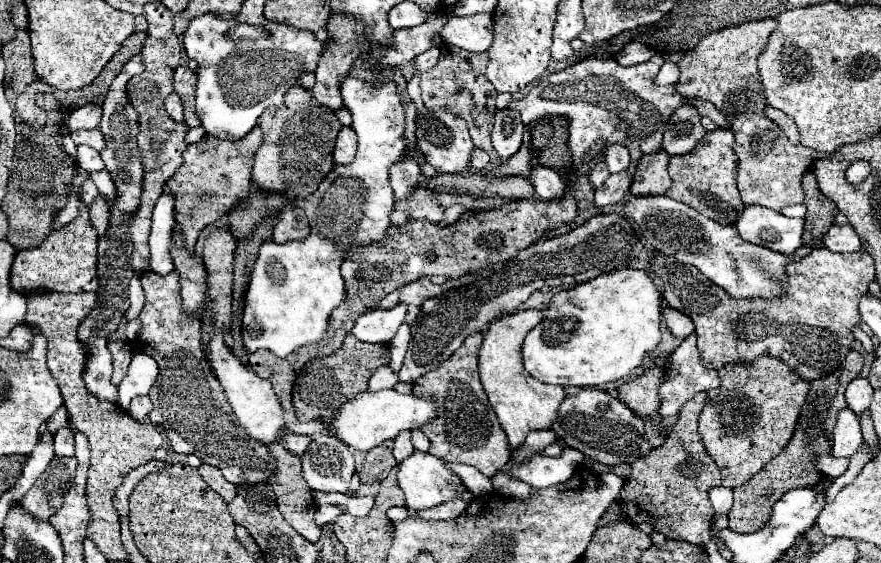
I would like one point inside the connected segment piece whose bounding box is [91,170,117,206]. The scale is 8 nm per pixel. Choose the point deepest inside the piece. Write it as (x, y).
(103, 181)

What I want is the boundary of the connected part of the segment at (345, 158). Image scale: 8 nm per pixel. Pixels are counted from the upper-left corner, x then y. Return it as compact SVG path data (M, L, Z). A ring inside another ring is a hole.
M341 128L337 142L335 142L335 150L333 150L335 164L353 162L355 152L357 152L357 134L353 132L353 128Z

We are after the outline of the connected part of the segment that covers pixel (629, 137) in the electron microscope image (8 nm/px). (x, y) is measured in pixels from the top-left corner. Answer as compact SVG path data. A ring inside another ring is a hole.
M655 54L651 60L643 64L625 68L617 64L617 60L613 58L587 58L571 68L565 68L561 72L543 78L535 88L531 88L531 92L523 100L513 100L509 108L521 112L525 126L547 116L563 118L567 114L569 118L567 146L571 150L574 171L579 176L587 175L594 165L605 161L605 152L613 144L619 142L624 144L631 155L629 168L625 172L611 174L607 178L607 184L603 184L601 190L595 192L595 206L603 208L617 204L629 194L631 178L635 174L639 159L645 154L663 150L665 124L669 122L671 114L683 104L683 96L677 92L677 84L667 84L667 86L655 84L655 76L663 66L663 62L665 62L663 56ZM645 96L657 96L657 100L645 100ZM565 106L571 108L565 112ZM641 108L643 108L643 122L641 122ZM599 142L603 142L603 148L589 163L583 163L583 156L589 154L591 148Z

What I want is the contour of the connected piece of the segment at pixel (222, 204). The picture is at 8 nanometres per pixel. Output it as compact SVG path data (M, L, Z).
M255 128L241 140L229 142L215 136L205 136L199 142L189 144L181 168L167 180L163 194L175 198L175 220L183 234L183 244L189 252L195 252L197 236L209 224L215 224L221 216L229 214L251 190L251 166L253 152L261 146L261 130Z

